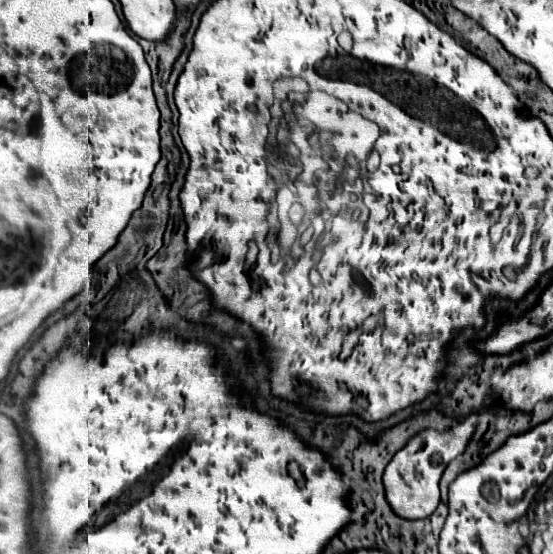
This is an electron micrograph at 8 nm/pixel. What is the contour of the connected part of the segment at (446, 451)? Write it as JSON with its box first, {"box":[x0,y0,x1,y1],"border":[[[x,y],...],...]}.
{"box":[384,420,474,520],"border":[[[462,420],[458,426],[436,430],[428,428],[416,434],[402,450],[396,452],[396,456],[390,460],[384,472],[384,488],[386,488],[386,500],[392,506],[392,510],[406,518],[406,520],[422,520],[430,516],[438,502],[440,502],[440,478],[444,468],[450,460],[454,460],[458,454],[464,452],[466,442],[470,440],[474,432],[474,420]]]}

